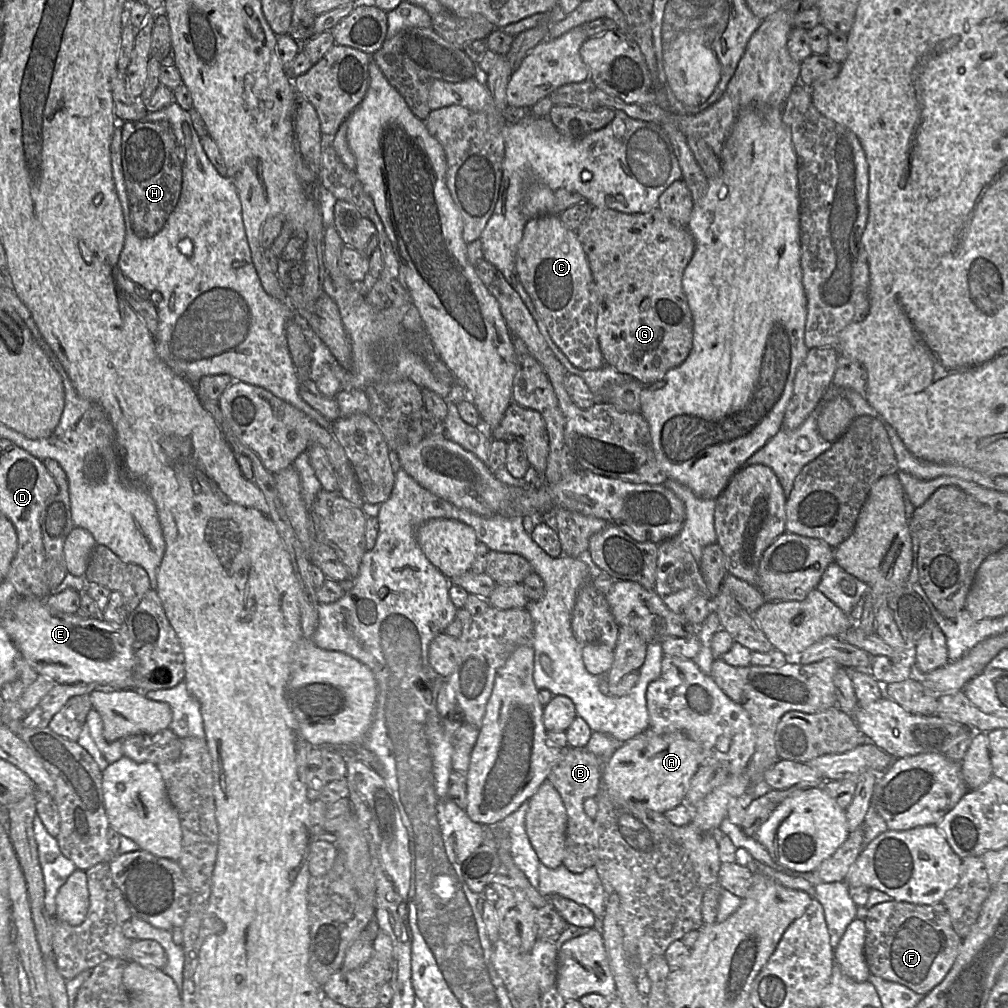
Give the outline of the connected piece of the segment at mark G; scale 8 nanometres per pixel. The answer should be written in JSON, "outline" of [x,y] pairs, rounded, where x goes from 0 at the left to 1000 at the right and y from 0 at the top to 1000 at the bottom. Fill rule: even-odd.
{"outline":[[[586,205],[585,211],[571,231],[577,242],[592,286],[592,334],[600,360],[613,369],[635,378],[638,382],[647,382],[655,378],[665,366],[675,363],[682,356],[687,346],[688,315],[678,289],[677,275],[682,262],[688,252],[689,239],[688,233],[681,224],[675,224],[667,220],[653,205],[640,211],[629,212],[602,206]]]}

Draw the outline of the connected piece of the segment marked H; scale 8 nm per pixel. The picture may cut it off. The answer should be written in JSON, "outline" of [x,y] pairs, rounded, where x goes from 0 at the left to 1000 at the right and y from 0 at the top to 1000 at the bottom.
{"outline":[[[126,120],[121,127],[121,169],[128,199],[132,230],[138,236],[156,232],[175,205],[181,188],[182,164],[178,156],[182,152],[172,129],[166,120]]]}

